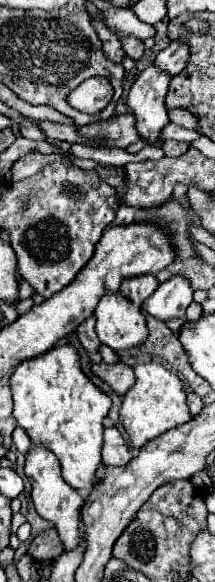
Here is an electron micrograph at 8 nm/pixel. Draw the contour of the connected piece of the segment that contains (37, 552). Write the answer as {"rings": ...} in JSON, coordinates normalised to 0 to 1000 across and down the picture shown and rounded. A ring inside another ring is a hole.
{"rings":[[[209,911],[181,921],[163,921],[126,945],[153,959],[209,962],[209,959],[265,959],[293,948],[293,935],[265,928],[265,911]]]}

